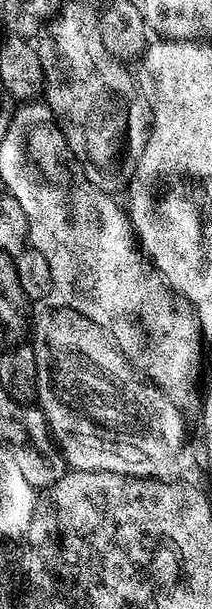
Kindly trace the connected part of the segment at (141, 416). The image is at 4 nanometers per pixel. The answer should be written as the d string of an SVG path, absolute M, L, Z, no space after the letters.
M57 305L51 311L42 311L34 319L34 339L32 346L36 353L36 381L38 390L36 392L36 403L42 406L41 418L44 420L55 444L62 452L63 460L71 468L79 471L107 471L108 473L120 473L121 475L139 475L145 479L164 479L167 481L178 481L183 478L186 471L186 431L184 429L183 412L172 406L160 393L160 389L153 383L142 378L134 370L130 359L114 344L114 339L100 325L88 321L80 312L73 311L65 305Z

